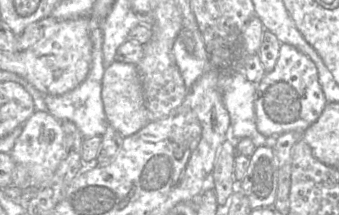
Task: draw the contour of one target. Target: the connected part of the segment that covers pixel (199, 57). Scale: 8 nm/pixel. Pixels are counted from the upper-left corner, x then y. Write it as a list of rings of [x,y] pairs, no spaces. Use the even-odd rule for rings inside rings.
[[[193,31],[192,34],[196,41],[193,54],[186,51],[184,39],[179,38],[179,34],[172,46],[175,63],[188,89],[204,72],[212,68],[200,31]]]

